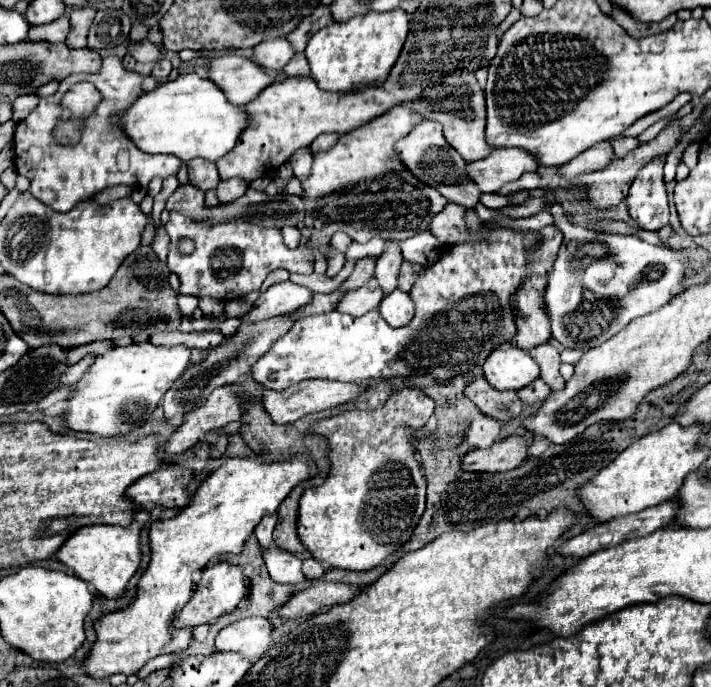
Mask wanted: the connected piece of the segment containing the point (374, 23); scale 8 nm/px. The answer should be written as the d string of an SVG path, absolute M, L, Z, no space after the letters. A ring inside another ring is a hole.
M401 8L389 12L369 12L365 16L355 16L347 22L333 22L327 28L319 30L315 36L311 36L307 44L305 56L311 66L311 76L323 90L331 92L349 92L359 86L379 86L387 80L393 64L397 62L407 34L409 34L409 14L403 12Z

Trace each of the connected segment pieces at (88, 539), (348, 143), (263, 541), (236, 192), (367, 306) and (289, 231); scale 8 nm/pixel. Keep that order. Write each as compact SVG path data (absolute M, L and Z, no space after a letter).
M143 508L135 510L133 522L127 528L119 526L83 526L63 548L59 548L57 558L75 572L81 580L93 584L93 588L105 598L119 598L129 582L129 578L137 572L141 552L139 552L139 532L143 524L149 520L149 512Z
M401 104L363 124L359 130L339 136L333 148L313 154L311 174L301 182L301 196L307 200L305 226L315 236L313 246L321 248L327 244L337 230L349 234L359 244L375 236L385 240L407 240L429 230L433 216L447 206L447 200L411 176L393 150L395 142L405 138L419 120L421 118L413 114L407 104Z
M271 514L271 516L263 516L263 520L257 524L255 528L255 536L259 540L259 544L263 548L269 548L273 544L273 538L271 538L271 532L275 528L275 522L277 522L277 514Z
M231 178L231 180L221 180L215 188L215 194L219 198L221 204L229 204L233 200L237 200L239 196L243 196L247 190L247 182L241 178Z
M375 278L369 280L369 290L349 290L345 292L339 302L337 308L343 314L351 314L351 316L365 316L369 310L375 310L381 304L383 292L379 290L379 284Z
M287 226L287 228L283 228L281 232L283 232L285 244L287 244L289 248L297 248L297 246L299 246L299 242L301 242L301 232L299 232L297 228L291 228L291 226Z

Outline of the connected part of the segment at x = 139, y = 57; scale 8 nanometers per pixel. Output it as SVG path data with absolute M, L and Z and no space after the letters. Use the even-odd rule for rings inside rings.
M147 38L141 42L129 42L127 52L137 60L137 62L157 62L161 58L161 48L151 44Z

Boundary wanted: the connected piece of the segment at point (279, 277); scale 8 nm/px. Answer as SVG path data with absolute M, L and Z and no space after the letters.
M284 269L274 270L271 273L269 273L269 275L267 276L267 278L265 279L265 281L263 282L261 286L260 291L264 292L270 286L276 283L289 280L289 277L290 277L290 273Z

